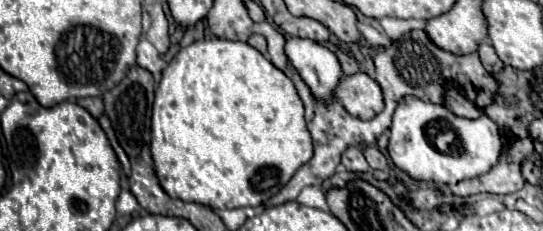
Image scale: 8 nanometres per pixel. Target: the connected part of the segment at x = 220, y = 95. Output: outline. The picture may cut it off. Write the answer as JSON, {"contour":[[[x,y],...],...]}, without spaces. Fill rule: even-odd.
{"contour":[[[226,38],[194,42],[172,58],[156,88],[151,131],[154,170],[164,192],[210,208],[256,208],[278,194],[294,172],[312,158],[304,104],[290,78],[252,46]]]}

